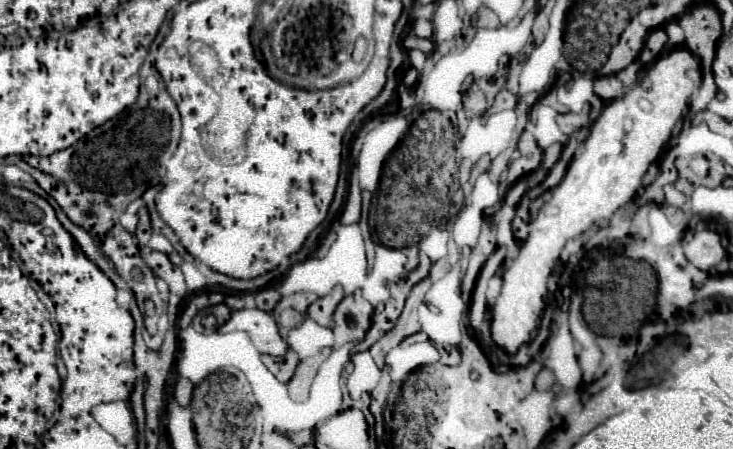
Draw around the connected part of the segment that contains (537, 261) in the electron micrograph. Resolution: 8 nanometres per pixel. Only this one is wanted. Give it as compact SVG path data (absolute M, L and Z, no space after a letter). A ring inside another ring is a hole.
M684 48L672 50L650 64L640 82L610 102L594 122L582 154L570 164L566 176L554 188L552 198L538 212L530 236L520 246L518 258L504 272L502 292L490 310L490 336L506 354L516 354L522 344L530 342L544 308L542 292L548 292L546 282L556 268L564 244L586 232L598 220L610 218L638 194L648 166L664 148L658 140L666 140L672 134L674 124L680 120L700 82L702 72L698 60Z

